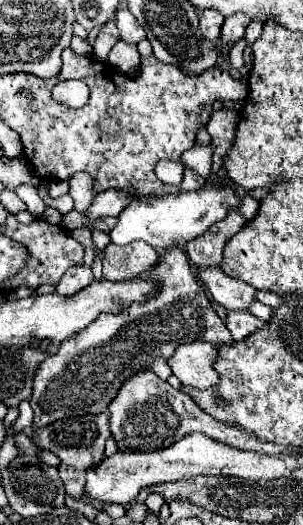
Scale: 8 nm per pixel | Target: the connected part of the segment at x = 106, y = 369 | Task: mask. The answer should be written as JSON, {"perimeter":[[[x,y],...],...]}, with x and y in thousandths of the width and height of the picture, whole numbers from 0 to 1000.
{"perimeter":[[[558,472],[531,488],[518,510],[505,510],[505,518],[485,518],[479,526],[518,526],[518,533],[531,533],[538,549],[518,564],[505,564],[505,571],[446,579],[439,587],[419,587],[419,594],[399,594],[399,602],[333,598],[241,648],[215,648],[188,678],[162,678],[162,686],[142,686],[116,716],[109,754],[96,762],[116,785],[116,811],[149,811],[215,792],[353,785],[353,773],[386,754],[399,731],[426,716],[465,705],[492,705],[518,670],[558,682],[571,674],[571,663],[604,651],[769,651],[736,610],[716,602],[696,575],[683,571],[677,552],[650,537],[604,472]]]}

